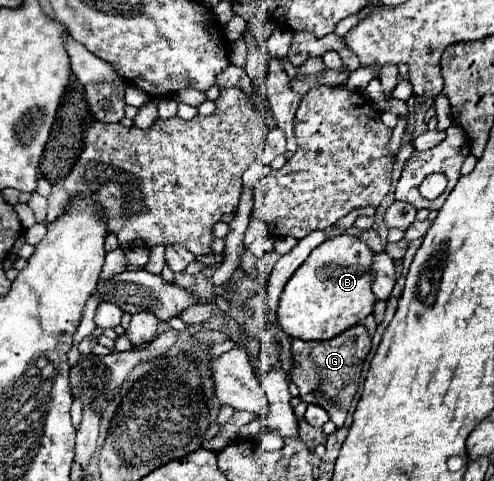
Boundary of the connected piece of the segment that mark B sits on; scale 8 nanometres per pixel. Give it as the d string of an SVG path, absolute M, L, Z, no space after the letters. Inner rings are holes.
M337 235L311 251L305 263L285 283L277 305L277 325L293 339L325 341L357 325L373 311L371 291L373 251L353 235Z

